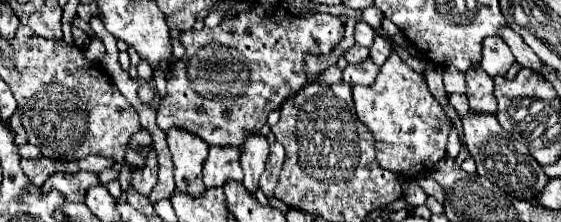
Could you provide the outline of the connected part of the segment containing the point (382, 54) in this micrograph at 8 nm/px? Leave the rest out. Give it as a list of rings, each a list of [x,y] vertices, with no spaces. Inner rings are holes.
[[[376,35],[374,45],[370,47],[370,57],[376,65],[382,65],[386,61],[386,57],[392,53],[392,43],[380,35]]]

